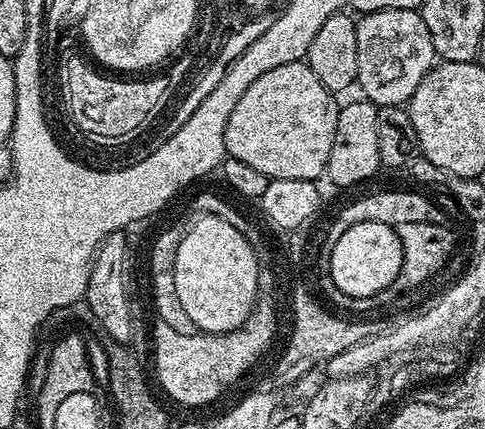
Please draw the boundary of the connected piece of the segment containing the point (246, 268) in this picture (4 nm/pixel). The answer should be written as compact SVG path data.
M215 218L205 219L194 226L194 234L181 235L177 240L178 250L172 254L172 269L176 280L176 296L180 296L180 304L184 304L184 312L188 312L188 320L199 330L208 334L223 334L234 330L237 326L247 325L247 318L254 311L257 300L257 274L254 273L254 258L250 258L250 250L246 250L246 242L234 234L234 229L220 224Z

